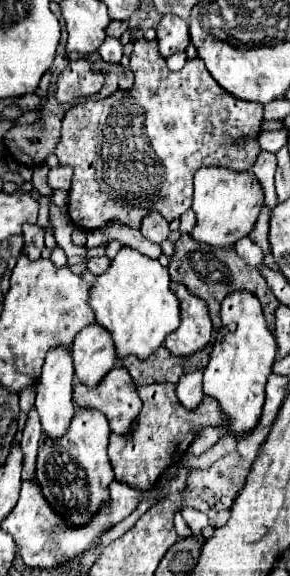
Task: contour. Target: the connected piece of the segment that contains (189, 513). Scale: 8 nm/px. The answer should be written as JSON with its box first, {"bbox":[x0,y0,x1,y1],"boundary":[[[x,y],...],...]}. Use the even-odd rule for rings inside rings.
{"bbox":[181,508,209,534],"boundary":[[[183,508],[183,510],[181,510],[181,514],[183,514],[185,522],[191,526],[193,534],[199,534],[199,532],[201,532],[201,528],[205,528],[205,526],[209,524],[207,514],[203,514],[203,512],[195,510],[195,508]]]}

